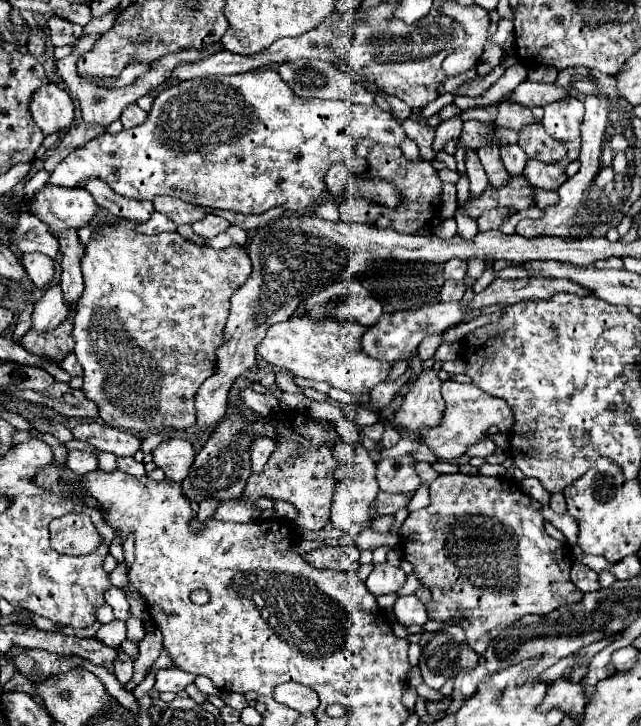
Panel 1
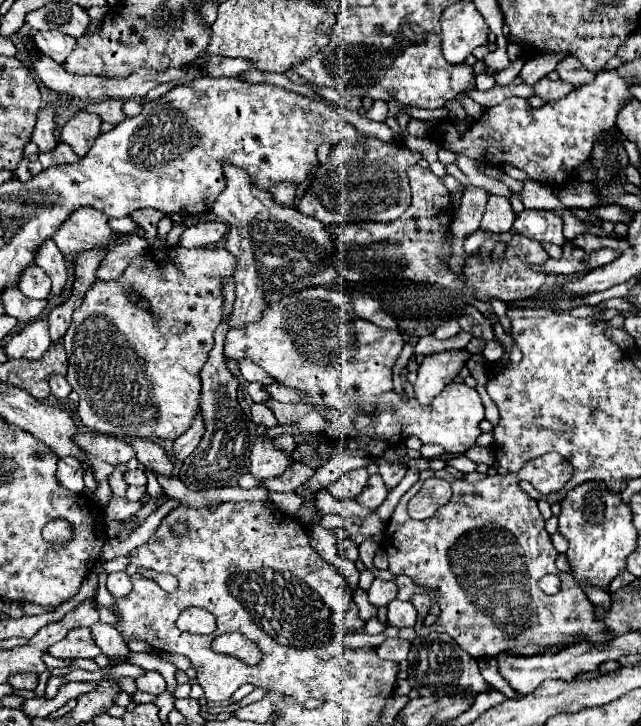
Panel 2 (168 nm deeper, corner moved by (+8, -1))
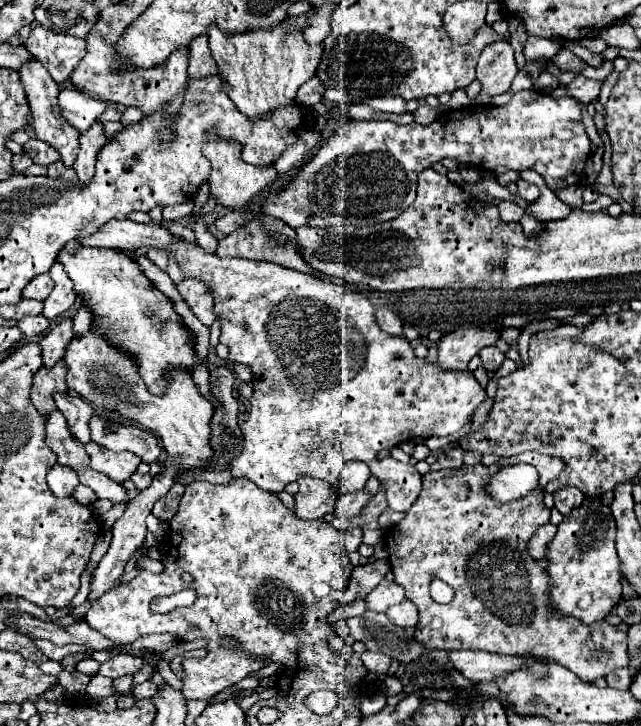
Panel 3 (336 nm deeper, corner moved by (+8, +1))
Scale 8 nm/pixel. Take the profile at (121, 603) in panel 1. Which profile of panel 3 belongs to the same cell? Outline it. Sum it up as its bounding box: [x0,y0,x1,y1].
[100,654,142,678]

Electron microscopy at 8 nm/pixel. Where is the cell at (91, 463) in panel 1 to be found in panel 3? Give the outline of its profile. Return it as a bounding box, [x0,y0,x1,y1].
[48,464,80,498]

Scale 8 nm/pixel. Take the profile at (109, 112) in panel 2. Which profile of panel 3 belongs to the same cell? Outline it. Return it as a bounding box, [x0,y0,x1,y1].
[58,88,106,132]

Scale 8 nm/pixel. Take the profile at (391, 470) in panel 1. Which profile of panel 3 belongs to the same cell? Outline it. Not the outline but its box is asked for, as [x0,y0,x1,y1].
[336,488,372,520]

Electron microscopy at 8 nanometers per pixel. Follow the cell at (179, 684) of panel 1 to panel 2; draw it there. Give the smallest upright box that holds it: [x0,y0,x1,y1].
[136,672,166,696]

